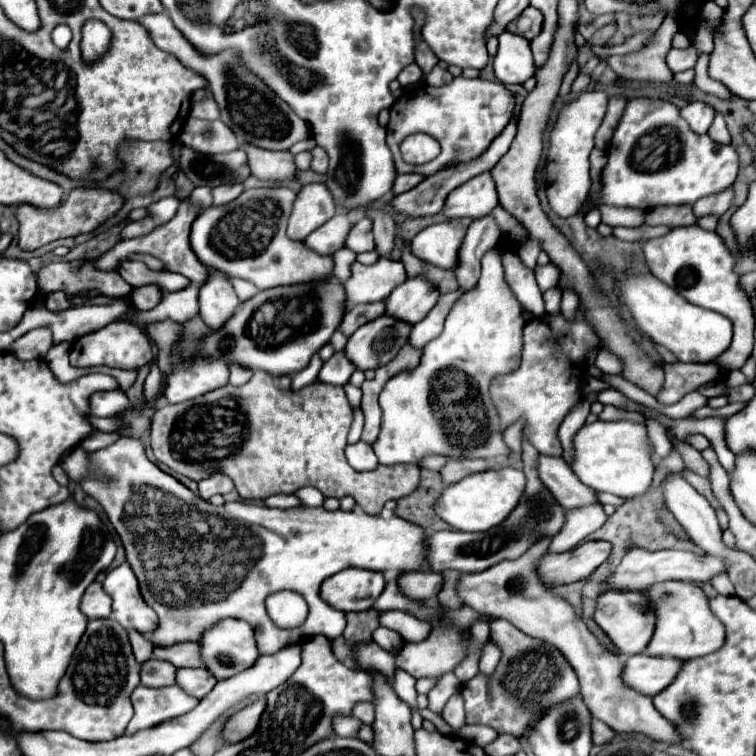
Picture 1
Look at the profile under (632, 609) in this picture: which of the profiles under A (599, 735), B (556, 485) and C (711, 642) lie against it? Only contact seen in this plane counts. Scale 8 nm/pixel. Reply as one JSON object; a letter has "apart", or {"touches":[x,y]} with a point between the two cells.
{"A":"apart","B":"apart","C":{"touches":[654,625]}}

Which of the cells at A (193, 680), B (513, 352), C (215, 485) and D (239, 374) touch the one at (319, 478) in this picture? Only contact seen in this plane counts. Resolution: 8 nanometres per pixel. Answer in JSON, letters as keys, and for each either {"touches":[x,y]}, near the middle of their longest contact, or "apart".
{"A":"apart","B":{"touches":[399,464]},"C":{"touches":[223,473]},"D":{"touches":[243,384]}}

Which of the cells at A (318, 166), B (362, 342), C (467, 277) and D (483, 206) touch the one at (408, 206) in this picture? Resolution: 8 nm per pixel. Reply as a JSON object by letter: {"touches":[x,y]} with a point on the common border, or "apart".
{"A":"apart","B":"apart","C":"apart","D":{"touches":[460,185]}}

